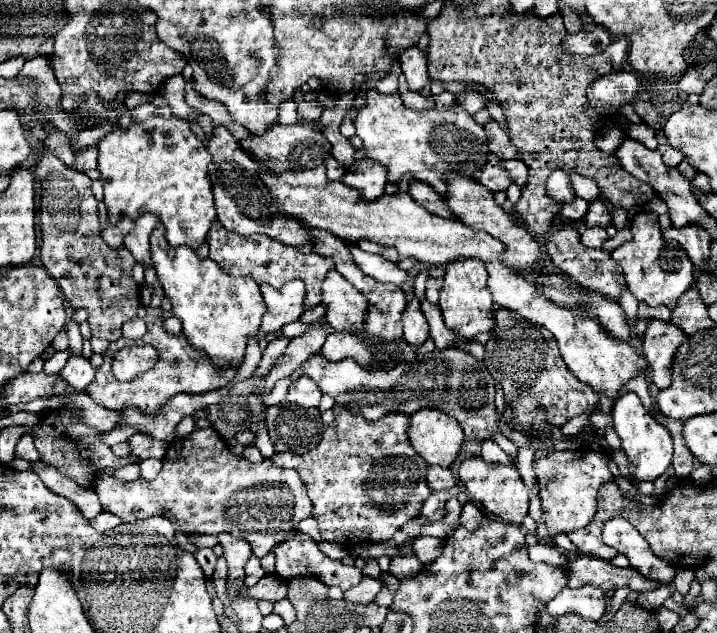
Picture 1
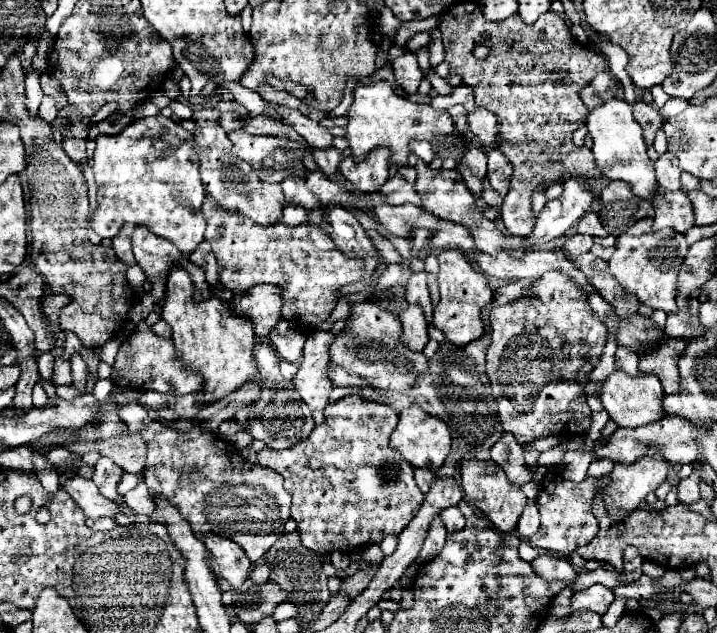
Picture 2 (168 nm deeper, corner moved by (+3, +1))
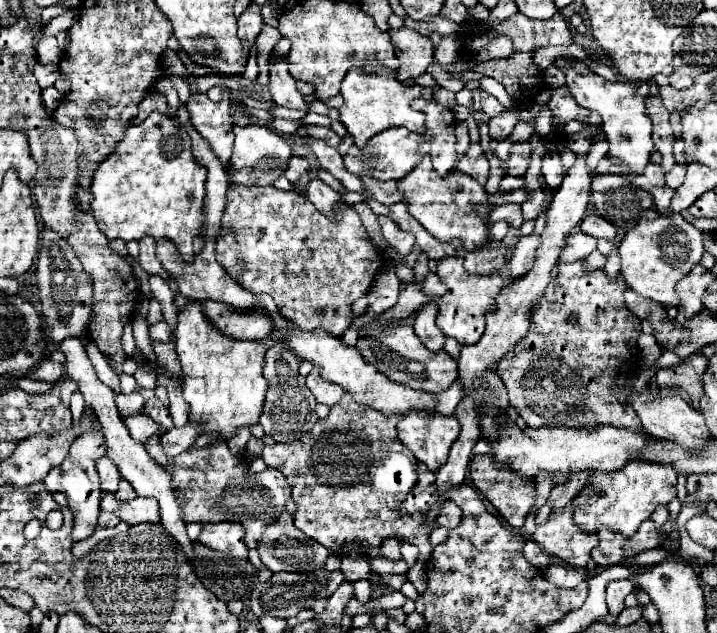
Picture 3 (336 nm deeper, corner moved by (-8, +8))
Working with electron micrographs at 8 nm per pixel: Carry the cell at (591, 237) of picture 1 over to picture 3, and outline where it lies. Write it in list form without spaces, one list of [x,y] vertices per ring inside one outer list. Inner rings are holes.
[[[574,232],[566,238],[558,262],[578,262],[596,250],[596,238],[588,238],[584,232]]]

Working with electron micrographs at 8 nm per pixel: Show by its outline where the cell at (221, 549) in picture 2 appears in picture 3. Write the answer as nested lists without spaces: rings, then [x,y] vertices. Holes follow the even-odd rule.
[[[208,522],[204,524],[198,542],[212,550],[232,554],[236,558],[248,558],[248,548],[244,544],[244,530],[238,522]]]

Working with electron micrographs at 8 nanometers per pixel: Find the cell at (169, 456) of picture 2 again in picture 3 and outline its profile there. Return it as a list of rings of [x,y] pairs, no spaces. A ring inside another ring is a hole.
[[[150,438],[146,450],[164,470],[168,470],[172,478],[172,486],[178,492],[184,522],[200,522],[200,524],[220,522],[220,520],[240,522],[246,532],[244,540],[248,548],[258,546],[260,534],[268,524],[276,522],[276,518],[286,506],[286,500],[290,500],[292,494],[280,470],[266,468],[260,474],[248,474],[246,456],[230,454],[224,442],[216,442],[212,450],[208,450],[208,446],[200,450],[190,448],[178,454],[176,458],[168,458],[164,450],[160,450],[160,438]]]

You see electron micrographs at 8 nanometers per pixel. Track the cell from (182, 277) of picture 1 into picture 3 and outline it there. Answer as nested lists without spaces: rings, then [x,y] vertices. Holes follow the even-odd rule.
[[[188,302],[178,312],[178,326],[176,326],[176,352],[178,360],[182,364],[182,396],[190,406],[188,422],[200,424],[200,434],[218,434],[220,440],[232,438],[238,428],[242,426],[254,426],[258,424],[258,418],[262,414],[264,396],[268,390],[268,382],[262,374],[264,368],[264,354],[266,346],[264,342],[236,342],[230,338],[224,338],[214,326],[210,326],[208,318],[202,314],[202,306],[198,302]]]

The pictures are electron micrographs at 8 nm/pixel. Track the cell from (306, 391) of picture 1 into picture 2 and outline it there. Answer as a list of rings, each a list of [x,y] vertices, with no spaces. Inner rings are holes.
[[[315,331],[307,337],[303,349],[303,363],[293,377],[295,391],[301,399],[311,407],[311,411],[323,411],[333,389],[329,377],[325,377],[325,365],[329,363],[329,341],[333,341],[333,333]]]

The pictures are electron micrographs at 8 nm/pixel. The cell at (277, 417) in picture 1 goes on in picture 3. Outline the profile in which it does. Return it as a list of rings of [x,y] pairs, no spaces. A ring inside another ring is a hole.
[[[274,342],[272,348],[266,352],[266,362],[264,362],[264,376],[270,384],[268,394],[266,394],[266,404],[264,404],[264,414],[260,416],[260,424],[268,436],[272,436],[276,442],[292,442],[300,438],[304,432],[308,432],[318,416],[314,412],[316,408],[316,398],[312,398],[312,392],[306,388],[304,378],[298,372],[300,360],[292,350],[284,346],[284,342]]]

